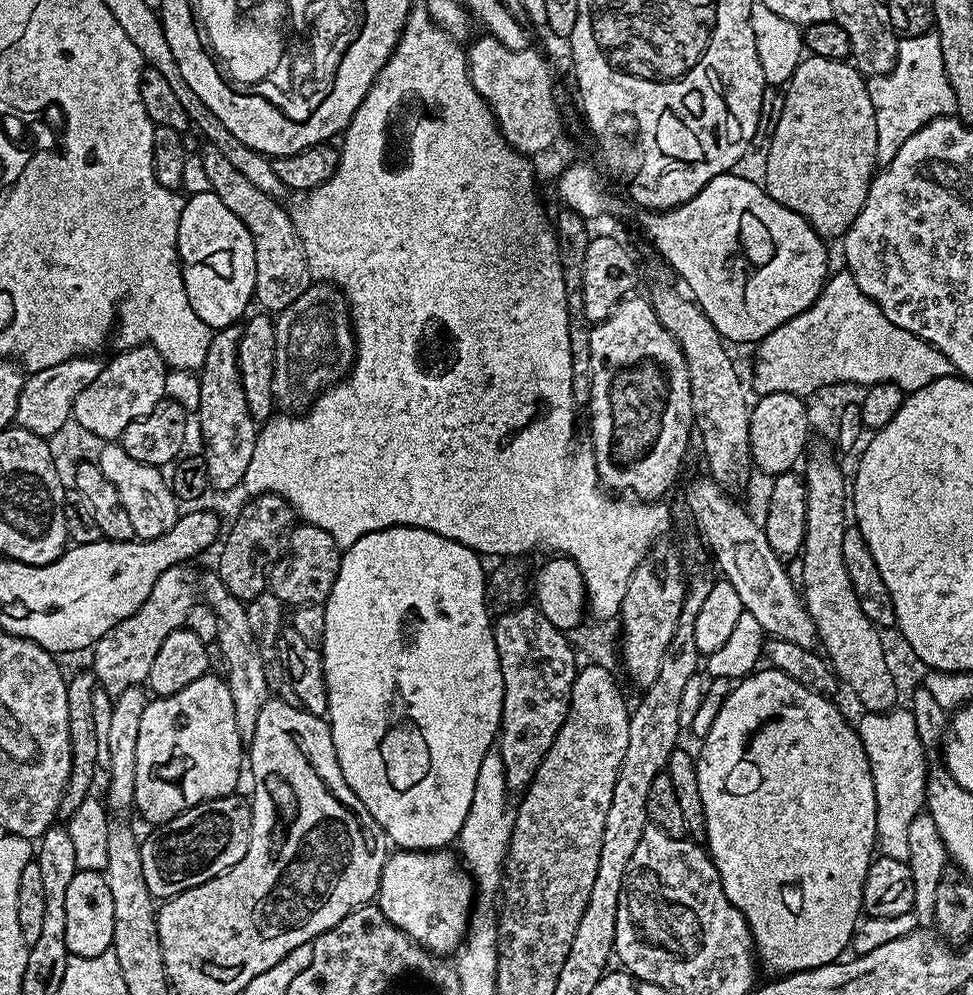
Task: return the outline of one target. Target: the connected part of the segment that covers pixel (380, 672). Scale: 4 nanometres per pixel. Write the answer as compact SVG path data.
M387 528L386 530L378 530L358 538L358 542L354 542L354 546L347 548L346 554L341 555L340 565L338 566L338 578L334 578L334 586L330 590L328 599L323 603L324 637L320 639L318 651L320 659L324 661L324 681L326 682L326 694L328 695L328 715L326 719L332 725L334 750L340 763L342 778L348 780L350 790L354 790L354 794L358 794L362 806L366 806L366 810L370 810L374 822L378 822L378 826L382 826L382 830L388 835L389 841L400 850L410 852L444 850L451 845L448 844L451 840L453 843L459 837L462 830L462 822L466 822L466 814L470 814L470 802L474 802L474 782L478 782L478 770L482 766L482 758L486 758L486 754L493 751L494 745L498 740L500 719L502 718L502 702L504 701L504 683L502 682L502 666L498 662L498 646L492 633L493 625L490 623L490 616L488 620L488 606L490 604L486 599L486 567L484 568L483 563L485 564L485 561L481 559L473 548L462 546L450 538L442 538L442 534L434 534L430 530L422 530L421 528Z

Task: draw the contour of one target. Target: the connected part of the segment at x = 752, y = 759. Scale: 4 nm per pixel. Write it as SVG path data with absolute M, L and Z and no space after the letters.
M757 670L751 676L744 677L729 691L728 696L722 702L722 706L718 710L718 718L714 718L714 726L710 726L710 730L702 737L704 744L698 751L696 756L696 769L698 770L698 791L702 793L702 810L706 814L706 851L711 856L714 866L718 870L718 874L722 878L722 890L726 894L726 898L730 898L730 902L737 910L742 913L744 920L748 923L748 929L752 935L752 943L754 945L755 955L758 957L759 963L764 964L772 971L772 974L787 974L789 972L805 972L806 970L814 970L818 966L826 966L827 964L835 964L845 955L848 944L853 943L856 935L856 926L861 923L862 909L864 907L864 899L862 898L862 890L866 882L866 874L868 868L872 865L874 853L877 851L876 832L875 832L875 788L874 778L871 777L870 762L867 761L866 750L863 749L857 729L852 724L848 725L848 720L831 704L832 700L827 695L815 692L806 685L800 685L794 678L788 677L787 674L777 670Z

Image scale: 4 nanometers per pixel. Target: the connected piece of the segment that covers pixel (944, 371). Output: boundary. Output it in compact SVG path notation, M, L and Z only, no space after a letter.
M851 272L829 275L820 297L802 314L782 322L755 345L756 373L750 388L757 397L775 392L801 398L815 396L824 385L837 379L836 364L844 364L844 383L871 386L894 383L906 394L930 386L938 378L953 375L950 358L930 342L902 330L867 296Z

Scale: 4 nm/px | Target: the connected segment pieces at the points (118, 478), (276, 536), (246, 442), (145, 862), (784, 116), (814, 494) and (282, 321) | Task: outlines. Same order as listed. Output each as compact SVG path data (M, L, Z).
M118 442L105 443L101 448L104 449L98 457L100 469L106 478L110 478L114 490L118 490L118 498L122 498L122 506L126 506L126 514L130 517L130 526L134 526L135 539L153 540L166 534L166 530L170 530L176 521L178 501L165 473L163 476L160 468L130 458Z
M258 496L251 501L236 516L236 521L232 524L232 529L227 529L223 537L222 545L224 549L220 552L220 568L218 575L226 590L234 594L241 602L255 601L258 596L262 595L268 588L268 573L272 567L274 557L281 551L282 537L293 527L294 513L292 507L280 496Z
M236 326L213 331L210 350L206 350L206 362L198 373L201 384L198 417L200 432L204 435L202 455L208 467L208 487L213 493L239 489L244 482L246 466L250 466L250 457L254 455L258 422L250 414L240 382L240 334L241 329Z
M233 794L202 802L179 812L170 822L153 827L149 831L152 833L140 840L142 878L146 878L149 894L160 902L171 900L238 866L246 858L246 846L250 846L251 825L251 803L240 794Z
M808 54L801 60L798 70L794 70L794 74L788 79L786 91L788 93L784 96L784 105L780 108L780 117L776 120L776 129L772 132L772 141L768 144L768 157L764 160L762 187L764 191L770 194L770 198L774 198L782 206L802 214L802 218L806 218L806 222L810 222L810 226L818 235L825 238L831 238L831 236L836 236L836 238L843 237L849 226L854 222L854 218L858 218L858 214L868 197L868 191L872 185L872 177L878 168L876 163L878 126L876 125L874 105L870 102L870 94L868 93L865 77L861 76L851 63L843 60L831 60L830 58L818 58Z
M820 456L817 460L812 460L808 464L808 469L803 469L802 475L804 477L804 485L808 487L808 497L806 498L806 534L804 535L804 547L802 549L802 582L799 587L802 589L804 597L804 605L810 614L810 618L816 627L816 635L818 637L819 647L822 649L823 655L826 657L828 663L831 665L832 671L836 673L839 683L845 688L848 687L854 695L860 699L861 709L867 712L891 712L897 707L896 702L896 680L892 677L892 672L888 669L888 660L884 657L884 644L880 641L882 636L881 629L870 622L870 618L866 618L866 614L862 614L862 606L858 602L858 594L854 594L854 586L850 582L850 574L846 574L846 562L842 562L842 538L844 537L844 529L846 521L844 521L844 512L846 516L846 509L850 504L850 484L846 479L844 480L844 472L836 465L836 460L832 456Z
M309 283L302 298L275 317L274 335L272 398L275 407L288 414L303 413L321 392L348 375L356 359L356 336L348 301L332 284Z

